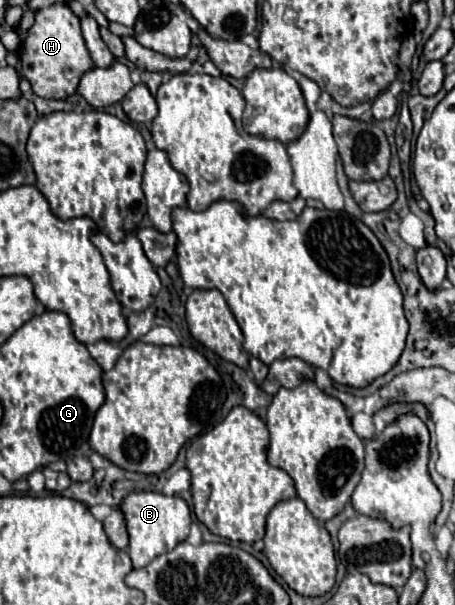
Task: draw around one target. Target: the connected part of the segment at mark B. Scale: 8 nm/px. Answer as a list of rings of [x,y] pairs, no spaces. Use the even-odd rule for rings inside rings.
[[[131,492],[119,504],[119,510],[125,516],[127,532],[129,532],[129,558],[135,568],[147,566],[161,552],[173,550],[179,542],[189,536],[191,528],[191,510],[187,510],[187,502],[179,496],[165,496],[159,492]]]

